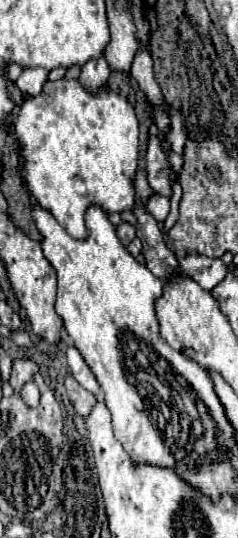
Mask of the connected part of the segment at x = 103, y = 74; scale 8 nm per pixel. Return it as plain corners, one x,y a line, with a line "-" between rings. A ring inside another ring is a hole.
97,57
97,59
89,59
83,69
81,69
81,75
79,75
79,81
81,85
85,85
87,89
97,89
101,87
107,79
109,79
109,65
105,61
105,57

